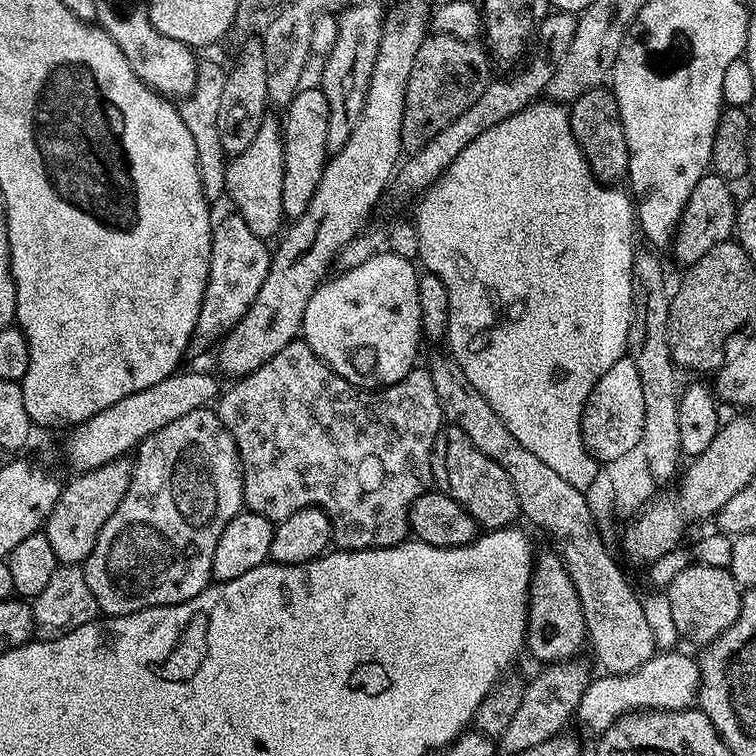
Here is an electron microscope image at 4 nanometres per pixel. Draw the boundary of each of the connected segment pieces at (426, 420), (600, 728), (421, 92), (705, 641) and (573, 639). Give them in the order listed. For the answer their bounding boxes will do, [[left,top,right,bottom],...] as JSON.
[[214,338,445,552],[575,650,700,734],[400,35,490,153],[666,562,742,646],[526,551,588,665]]

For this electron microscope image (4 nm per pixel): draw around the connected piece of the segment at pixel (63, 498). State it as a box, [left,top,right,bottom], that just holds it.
[42,456,132,566]

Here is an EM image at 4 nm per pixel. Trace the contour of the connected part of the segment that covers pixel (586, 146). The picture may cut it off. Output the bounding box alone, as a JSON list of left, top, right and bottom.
[568,86,630,185]

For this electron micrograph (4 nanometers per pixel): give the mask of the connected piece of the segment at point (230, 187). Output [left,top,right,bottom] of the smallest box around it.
[225,118,286,242]

